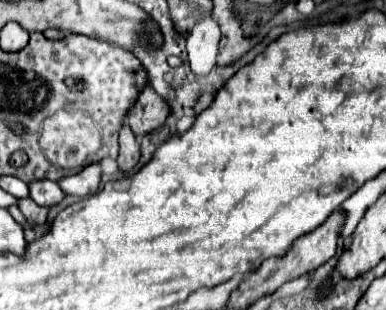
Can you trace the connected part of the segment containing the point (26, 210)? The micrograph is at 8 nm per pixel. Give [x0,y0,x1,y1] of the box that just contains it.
[17,198,49,228]

